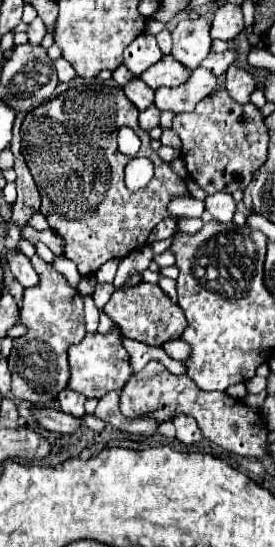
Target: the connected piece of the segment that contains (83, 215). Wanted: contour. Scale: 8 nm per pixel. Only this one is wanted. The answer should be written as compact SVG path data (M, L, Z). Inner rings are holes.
M84 85L76 89L68 89L62 95L58 95L52 101L42 103L34 111L30 111L22 123L22 155L28 163L28 169L32 171L32 177L38 185L42 207L40 211L46 215L48 225L66 239L66 251L64 257L74 261L78 265L80 275L94 275L102 263L114 257L126 257L128 253L142 249L146 245L146 239L150 231L170 213L166 211L168 199L172 195L184 195L188 193L186 183L170 169L168 163L164 163L158 153L150 147L150 135L148 131L142 131L138 125L138 109L124 97L118 85ZM128 125L136 131L136 135L142 139L142 147L138 155L148 157L154 163L154 177L152 181L136 191L130 193L124 187L124 165L130 161L130 157L122 155L116 145L118 127Z

